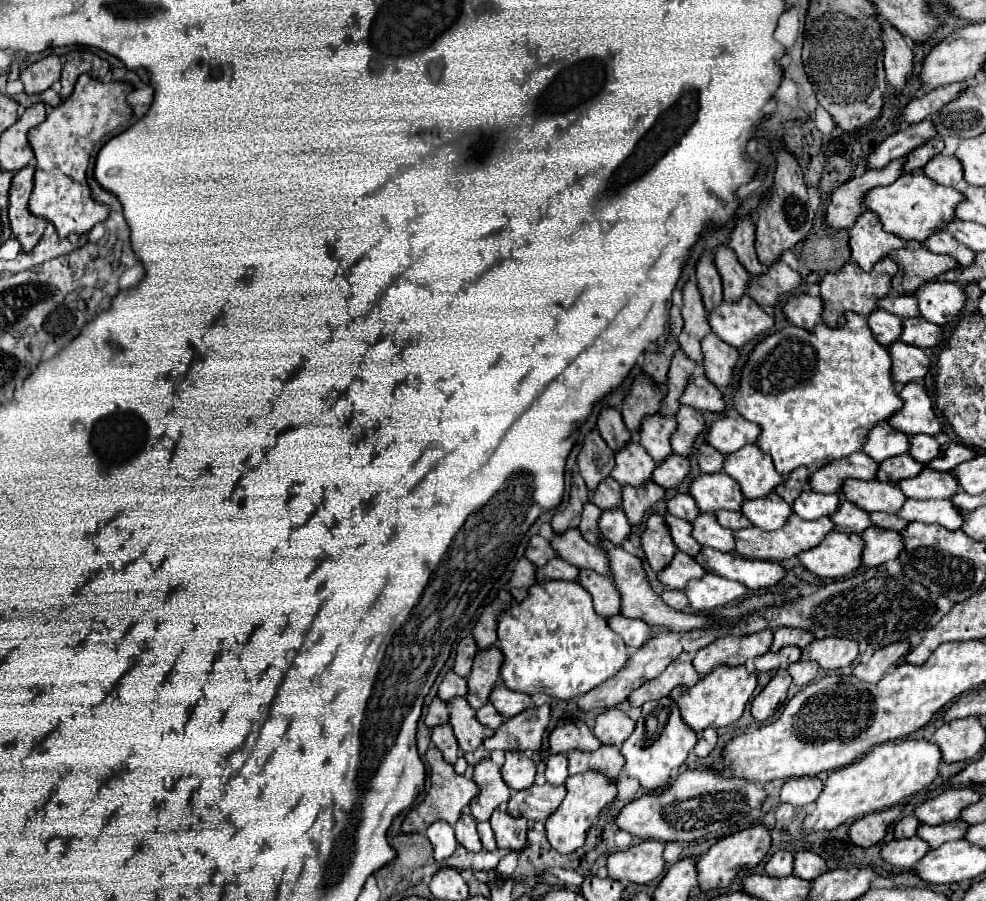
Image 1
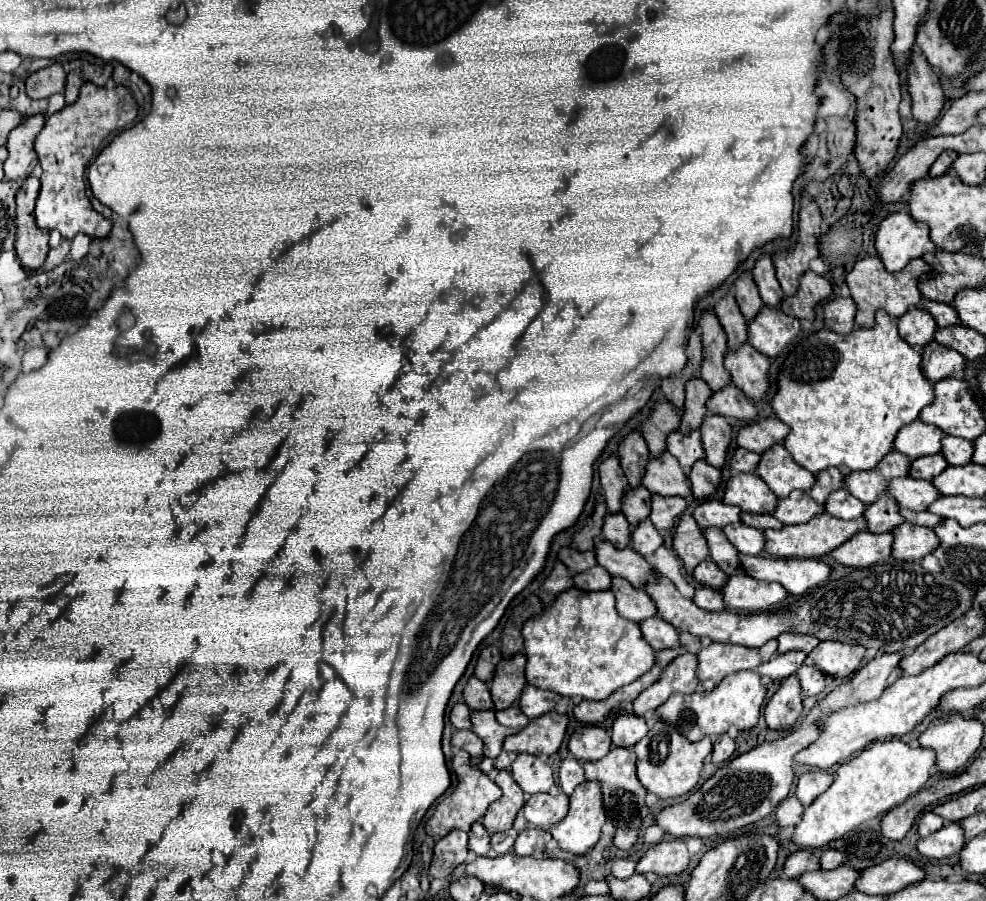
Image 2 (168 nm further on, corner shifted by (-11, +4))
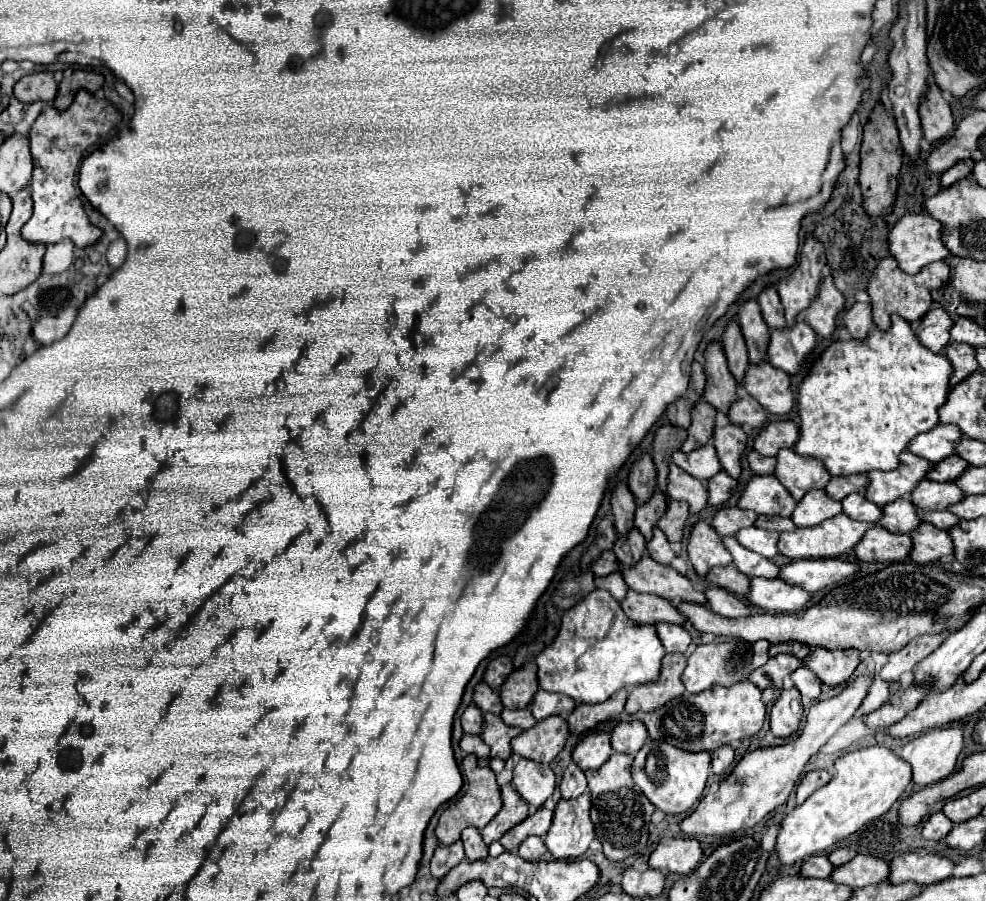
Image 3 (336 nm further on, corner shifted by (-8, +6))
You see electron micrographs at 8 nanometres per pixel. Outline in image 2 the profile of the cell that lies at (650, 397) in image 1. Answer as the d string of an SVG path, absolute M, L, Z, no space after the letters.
M668 400L654 402L650 416L642 422L642 436L652 456L660 456L660 452L666 450L666 436L678 430L680 418L682 418L682 408L670 404Z

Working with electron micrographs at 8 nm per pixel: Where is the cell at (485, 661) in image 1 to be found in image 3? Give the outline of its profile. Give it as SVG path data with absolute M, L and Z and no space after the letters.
M527 662L523 668L515 670L505 680L499 694L501 694L501 700L503 700L505 708L517 710L517 708L527 708L529 702L533 702L533 696L535 696L537 690L539 690L537 664Z

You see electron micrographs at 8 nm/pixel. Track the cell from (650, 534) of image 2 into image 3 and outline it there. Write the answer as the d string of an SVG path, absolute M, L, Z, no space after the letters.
M659 528L653 530L653 540L647 542L647 552L649 552L649 556L651 556L655 562L659 562L659 564L671 564L673 558L677 556L677 554L671 550L665 534L661 534Z

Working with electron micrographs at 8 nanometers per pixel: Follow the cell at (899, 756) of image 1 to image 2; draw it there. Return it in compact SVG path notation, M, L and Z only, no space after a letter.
M896 738L874 742L852 760L840 764L832 786L804 810L800 824L794 828L792 840L800 848L820 848L862 822L886 814L894 806L906 802L928 782L934 764L936 754L934 750L930 752L930 748L914 748Z

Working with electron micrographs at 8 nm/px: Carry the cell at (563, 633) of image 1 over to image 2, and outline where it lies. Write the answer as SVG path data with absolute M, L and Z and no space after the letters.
M570 588L560 592L552 606L544 608L542 614L530 618L524 628L524 654L526 654L526 682L530 686L552 690L564 696L580 696L584 700L604 700L614 690L634 682L638 676L648 672L654 664L654 650L640 634L636 622L624 620L616 614L614 596L610 590L604 592L580 592L578 588Z

